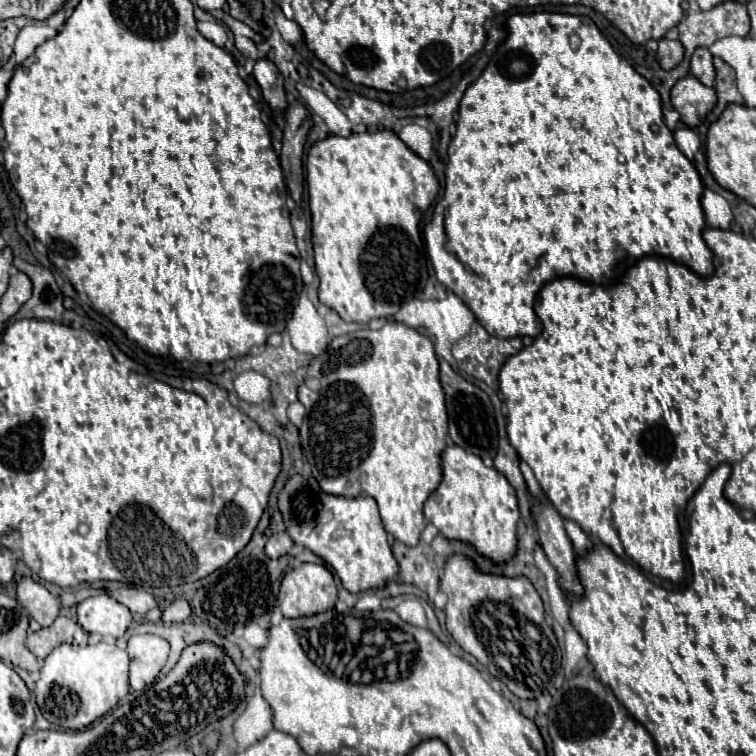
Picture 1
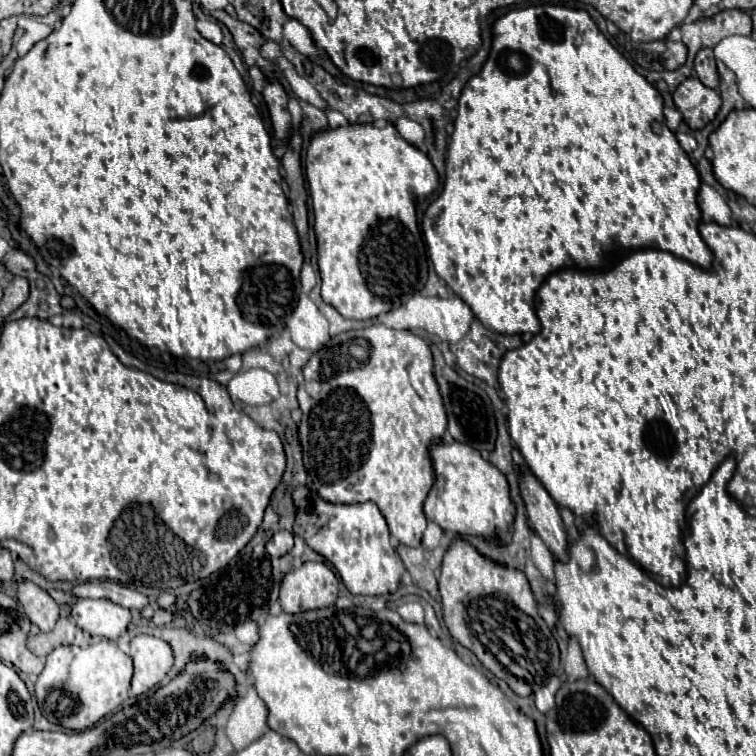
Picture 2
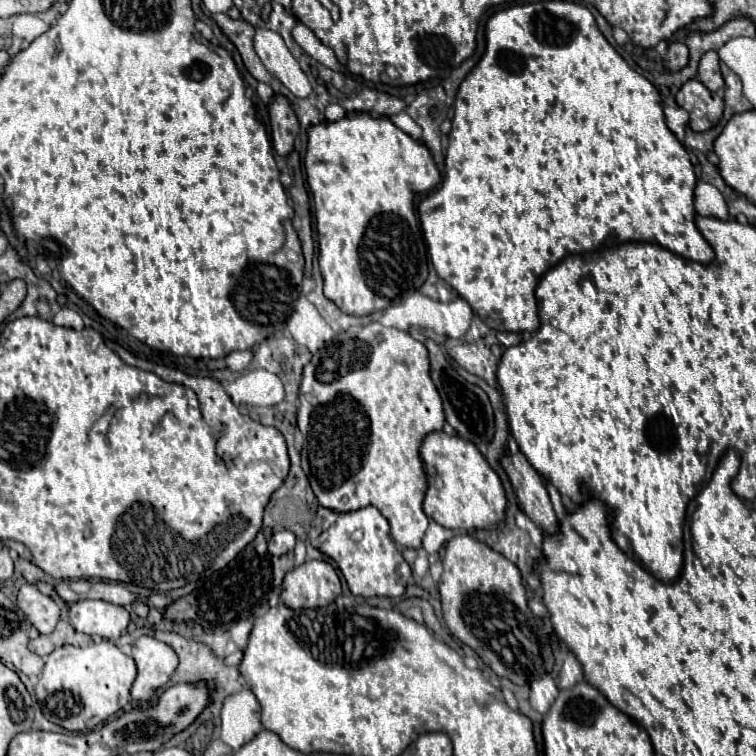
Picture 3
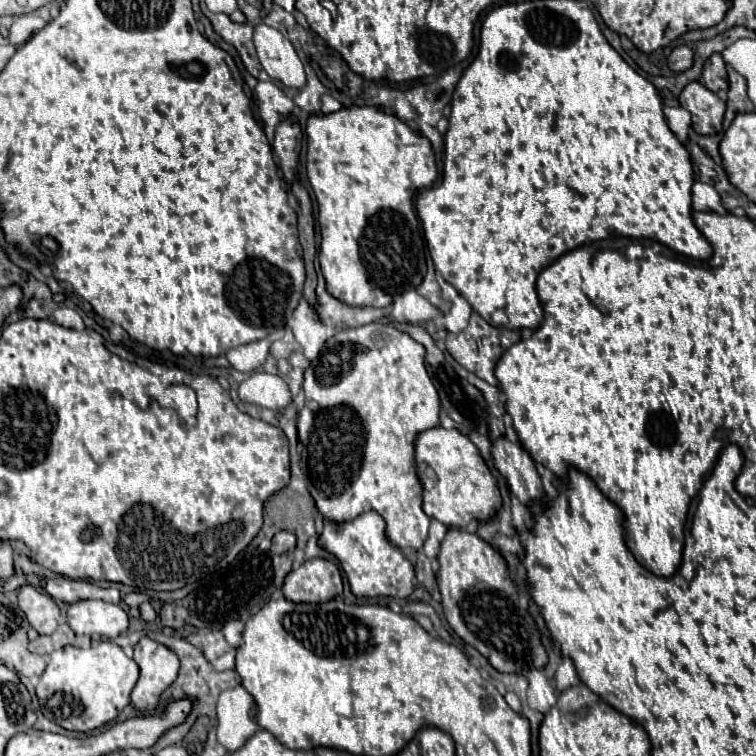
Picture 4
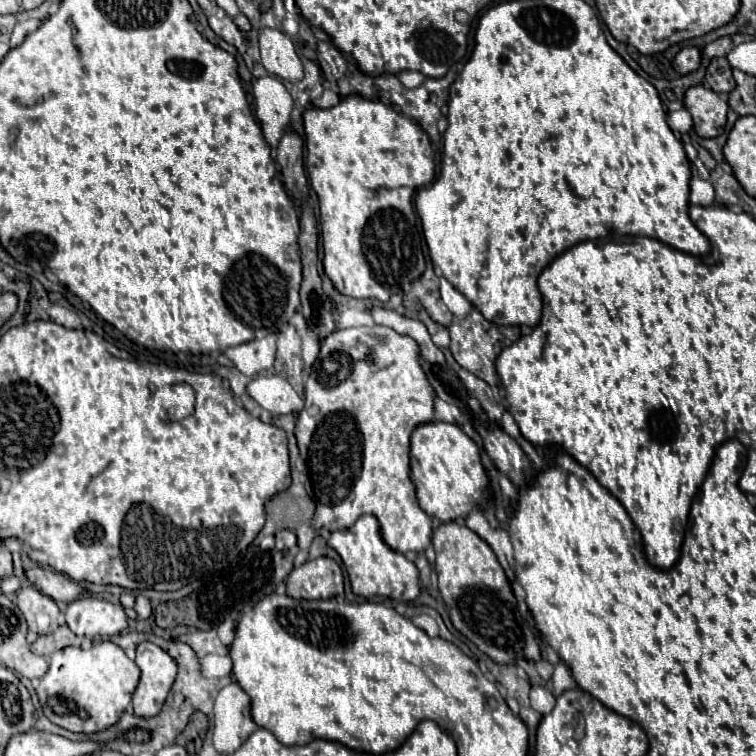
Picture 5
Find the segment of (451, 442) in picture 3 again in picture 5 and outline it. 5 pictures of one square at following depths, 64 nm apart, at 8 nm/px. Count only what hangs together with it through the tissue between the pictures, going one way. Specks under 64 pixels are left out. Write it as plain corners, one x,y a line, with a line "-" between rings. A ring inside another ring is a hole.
444,422
422,424
412,432
410,450
412,482
422,510
440,522
468,518
470,512
484,504
484,490
490,484
480,460
480,448
470,440
462,428

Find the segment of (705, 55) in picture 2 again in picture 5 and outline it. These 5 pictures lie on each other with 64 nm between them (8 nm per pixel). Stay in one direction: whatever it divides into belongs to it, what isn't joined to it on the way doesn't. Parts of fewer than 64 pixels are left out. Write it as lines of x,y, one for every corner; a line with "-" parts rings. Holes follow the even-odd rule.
714,58
706,70
706,86
714,92
732,92
736,86
732,80
732,70
726,58

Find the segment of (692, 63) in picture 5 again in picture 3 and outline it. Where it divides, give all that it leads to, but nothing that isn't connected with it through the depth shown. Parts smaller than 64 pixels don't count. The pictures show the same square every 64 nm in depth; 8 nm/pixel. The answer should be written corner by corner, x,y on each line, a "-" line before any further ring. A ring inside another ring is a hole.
670,42
668,54
666,54
666,68
668,70
680,70
688,64
688,48
684,42

